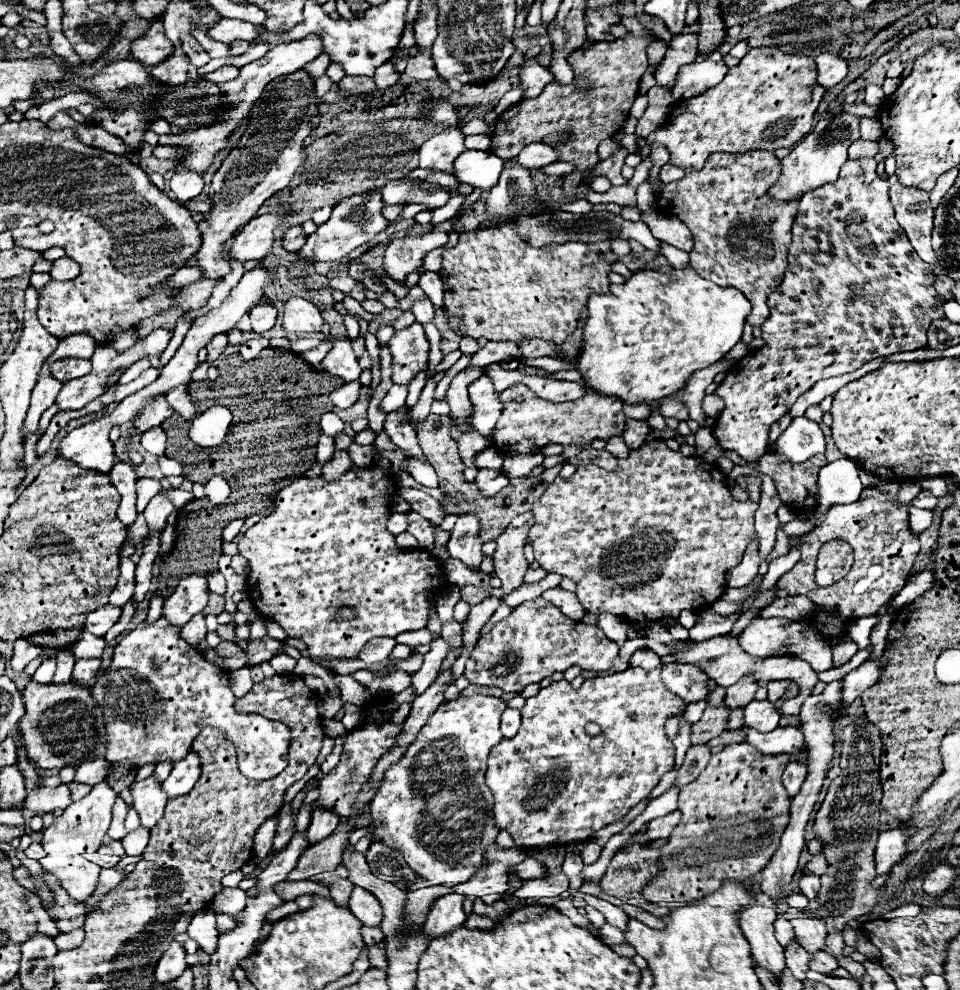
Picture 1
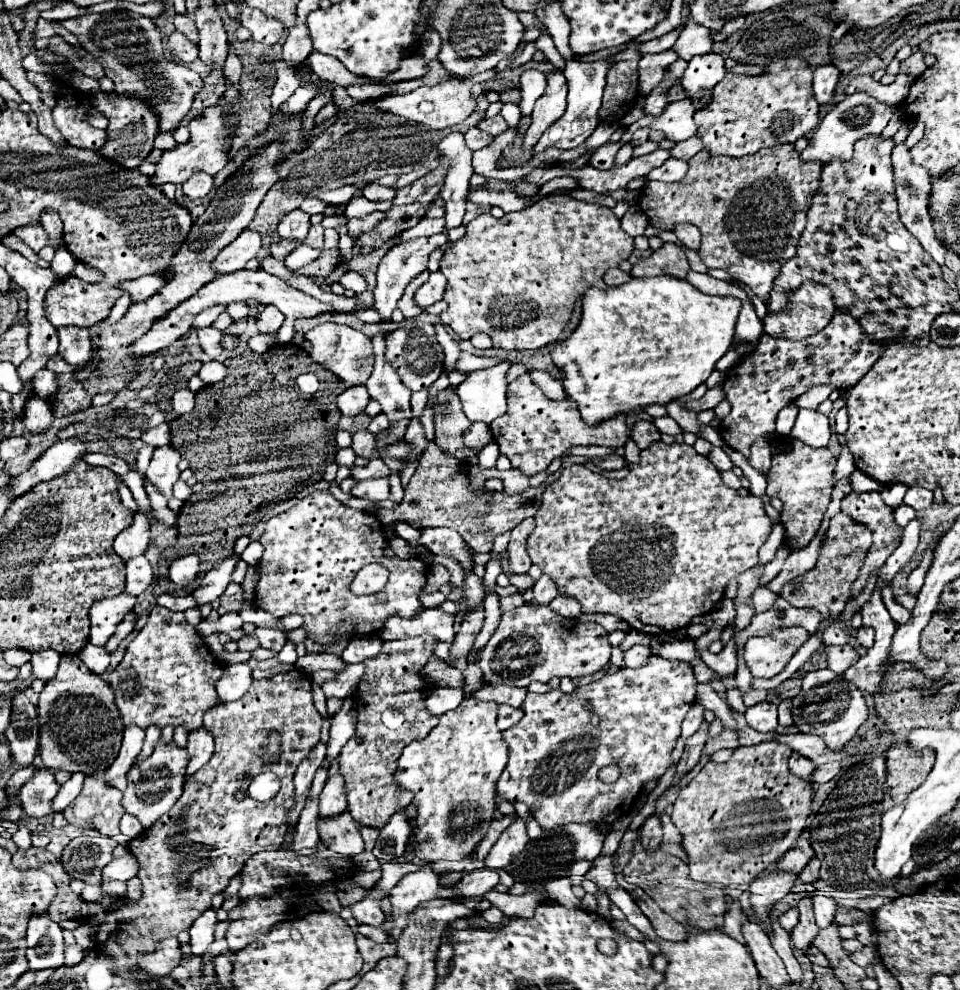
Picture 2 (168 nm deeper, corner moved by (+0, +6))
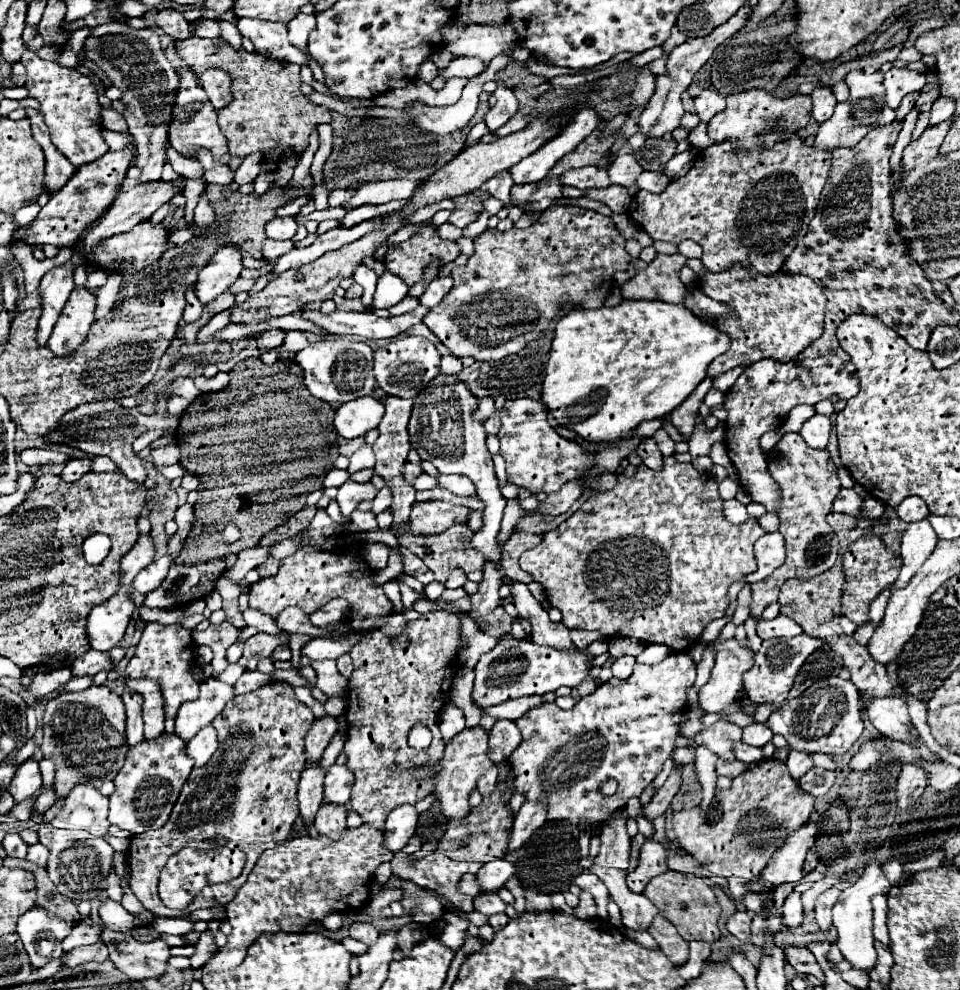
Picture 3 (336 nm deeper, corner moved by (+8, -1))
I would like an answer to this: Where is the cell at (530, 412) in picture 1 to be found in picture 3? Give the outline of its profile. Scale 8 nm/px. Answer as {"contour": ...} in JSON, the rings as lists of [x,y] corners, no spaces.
{"contour":[[[531,397],[507,399],[501,409],[501,429],[497,433],[501,451],[499,455],[507,463],[507,481],[519,487],[525,487],[533,495],[537,493],[555,493],[567,481],[589,473],[593,467],[593,453],[585,451],[577,441],[563,439],[547,423],[547,409],[541,401]]]}

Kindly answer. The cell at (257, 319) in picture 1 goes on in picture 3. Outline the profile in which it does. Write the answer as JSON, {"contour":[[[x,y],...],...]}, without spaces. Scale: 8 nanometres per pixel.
{"contour":[[[267,329],[265,333],[261,333],[261,335],[257,337],[257,347],[259,347],[261,351],[275,349],[275,347],[279,347],[279,345],[283,343],[283,339],[285,339],[285,333],[283,333],[281,329]]]}

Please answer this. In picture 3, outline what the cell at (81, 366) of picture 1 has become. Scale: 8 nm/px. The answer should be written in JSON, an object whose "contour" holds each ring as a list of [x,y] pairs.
{"contour":[[[75,287],[69,301],[65,303],[65,309],[61,311],[59,321],[53,327],[53,333],[47,341],[49,349],[57,357],[65,357],[73,353],[89,333],[89,327],[93,323],[95,313],[95,295],[85,293],[81,287]]]}

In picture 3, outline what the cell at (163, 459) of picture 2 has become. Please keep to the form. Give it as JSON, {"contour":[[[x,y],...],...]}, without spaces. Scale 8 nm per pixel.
{"contour":[[[169,443],[167,447],[159,447],[151,451],[151,459],[153,459],[153,467],[157,471],[161,471],[165,465],[171,463],[179,463],[179,447],[175,443]]]}

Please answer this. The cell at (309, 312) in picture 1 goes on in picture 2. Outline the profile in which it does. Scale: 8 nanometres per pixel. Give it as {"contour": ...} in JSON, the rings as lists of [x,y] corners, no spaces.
{"contour":[[[319,324],[313,330],[309,330],[305,338],[311,342],[311,352],[309,352],[311,358],[323,368],[327,368],[329,372],[333,372],[339,380],[343,380],[347,388],[361,386],[371,376],[373,362],[375,362],[373,342],[363,332],[349,326],[339,326],[339,324]]]}

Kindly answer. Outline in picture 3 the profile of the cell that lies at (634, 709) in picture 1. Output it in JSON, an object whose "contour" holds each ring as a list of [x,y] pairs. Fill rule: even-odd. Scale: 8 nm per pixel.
{"contour":[[[669,653],[669,657],[657,665],[637,663],[633,675],[625,681],[609,679],[599,685],[591,695],[581,697],[573,709],[563,711],[555,703],[543,703],[529,709],[515,723],[523,735],[523,741],[509,755],[513,769],[513,787],[525,795],[527,801],[547,801],[549,821],[569,821],[573,825],[597,825],[605,823],[613,813],[621,811],[631,797],[639,797],[647,785],[661,773],[661,767],[669,753],[675,749],[679,735],[679,723],[687,705],[687,689],[695,683],[695,661],[681,653]],[[605,779],[615,779],[619,789],[611,797],[595,795],[595,789]]]}

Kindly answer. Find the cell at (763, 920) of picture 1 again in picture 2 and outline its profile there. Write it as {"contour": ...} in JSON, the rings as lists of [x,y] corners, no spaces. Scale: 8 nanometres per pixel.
{"contour":[[[765,870],[761,872],[749,886],[751,890],[751,906],[759,920],[767,920],[773,904],[791,892],[797,882],[797,874],[783,870]]]}

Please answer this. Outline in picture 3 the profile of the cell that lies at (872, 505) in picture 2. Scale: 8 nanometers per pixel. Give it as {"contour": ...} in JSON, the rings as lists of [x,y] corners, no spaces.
{"contour":[[[841,489],[837,499],[833,501],[833,511],[845,513],[851,517],[863,517],[861,503],[863,503],[863,499],[853,489]]]}

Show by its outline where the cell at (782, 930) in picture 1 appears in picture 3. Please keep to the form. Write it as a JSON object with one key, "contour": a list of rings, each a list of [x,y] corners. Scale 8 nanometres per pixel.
{"contour":[[[791,893],[783,903],[783,923],[787,929],[797,929],[803,921],[803,907],[799,893]]]}

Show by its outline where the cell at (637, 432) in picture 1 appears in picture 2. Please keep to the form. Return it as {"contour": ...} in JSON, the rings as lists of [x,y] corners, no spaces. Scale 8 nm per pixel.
{"contour":[[[641,420],[641,422],[635,424],[633,434],[631,434],[631,440],[633,440],[641,450],[645,450],[645,448],[649,448],[653,442],[659,442],[659,440],[661,440],[661,432],[655,428],[653,422]]]}

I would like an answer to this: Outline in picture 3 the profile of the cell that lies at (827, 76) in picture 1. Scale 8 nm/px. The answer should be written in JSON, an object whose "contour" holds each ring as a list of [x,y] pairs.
{"contour":[[[817,85],[811,93],[811,99],[813,99],[813,113],[811,115],[813,115],[815,121],[821,123],[821,121],[825,121],[833,115],[833,109],[835,109],[837,101],[835,101],[835,95],[831,93],[829,87]]]}

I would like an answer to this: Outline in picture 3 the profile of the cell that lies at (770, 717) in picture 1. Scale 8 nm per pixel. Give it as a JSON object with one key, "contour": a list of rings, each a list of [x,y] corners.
{"contour":[[[751,723],[747,727],[743,727],[743,741],[747,745],[753,745],[753,747],[763,747],[765,743],[769,743],[773,737],[773,731],[765,725],[765,723]]]}

